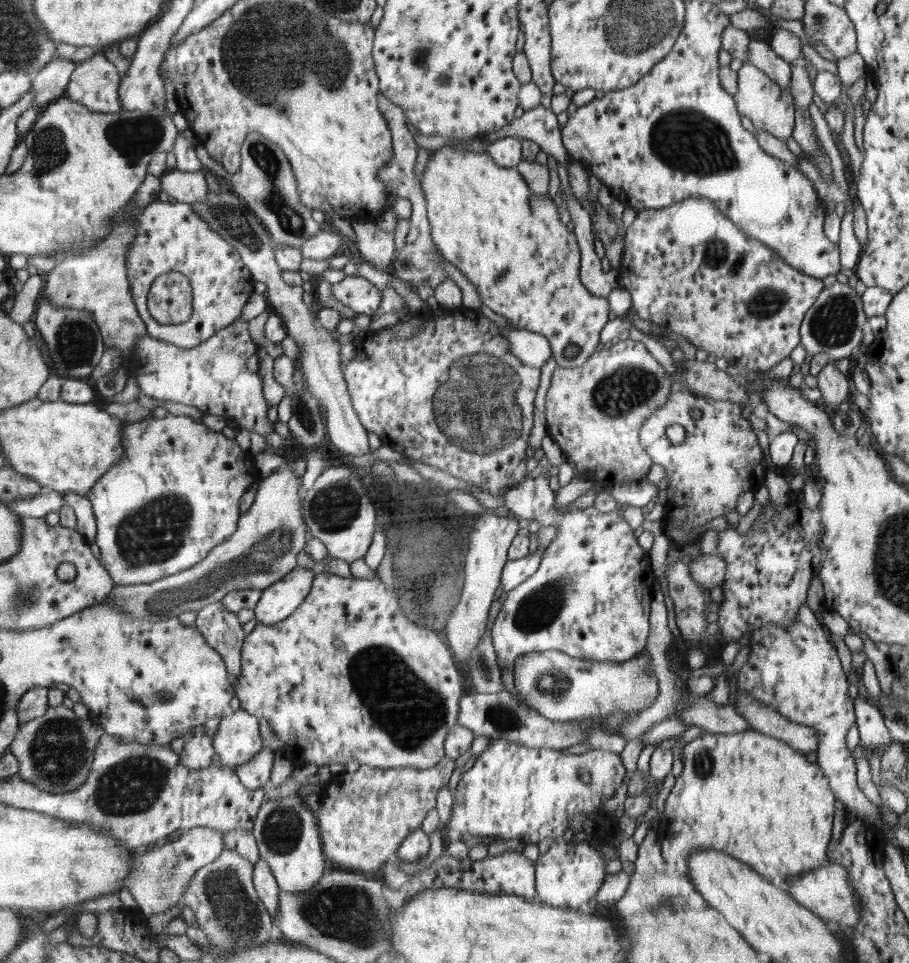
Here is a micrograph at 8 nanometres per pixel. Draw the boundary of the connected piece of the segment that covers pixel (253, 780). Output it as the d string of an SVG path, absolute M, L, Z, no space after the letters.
M270 748L260 750L260 753L246 764L238 766L235 772L242 780L243 786L254 791L262 786L267 786L273 768L274 756L275 751Z

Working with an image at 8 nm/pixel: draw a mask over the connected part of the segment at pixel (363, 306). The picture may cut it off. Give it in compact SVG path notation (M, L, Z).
M348 275L332 285L332 298L358 315L375 319L382 304L382 294L375 285L358 275Z

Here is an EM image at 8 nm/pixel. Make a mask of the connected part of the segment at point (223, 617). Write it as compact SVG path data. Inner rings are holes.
M212 602L198 611L194 625L207 640L208 646L224 658L228 678L232 678L234 686L242 675L241 652L246 636L242 624L238 624L236 612L228 610L222 602Z

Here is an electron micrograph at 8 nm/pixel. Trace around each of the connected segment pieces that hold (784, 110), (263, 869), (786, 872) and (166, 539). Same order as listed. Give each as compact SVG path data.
M750 63L743 64L738 73L738 93L736 93L736 110L750 118L757 130L764 130L776 138L786 141L794 131L795 102L791 92L778 86L768 78L768 74Z
M259 859L254 866L253 885L271 918L276 918L278 916L280 889L275 875L272 874L271 867L268 866L268 862L264 862L262 859Z
M755 729L747 730L747 732L722 735L719 733L704 732L702 737L690 741L683 748L682 758L684 770L682 774L676 778L675 784L665 800L664 819L658 827L659 842L662 844L662 854L666 862L676 866L676 870L680 870L682 874L688 872L688 856L696 850L716 850L716 852L724 852L731 855L732 858L739 859L752 866L752 870L760 870L760 874L764 874L764 878L772 878L772 883L775 883L776 888L784 890L789 894L788 888L785 888L785 883L804 872L810 872L818 867L828 863L827 849L832 837L832 820L834 819L834 793L830 788L828 778L823 774L816 762L809 762L806 755L800 750L794 750L787 746L787 743L781 742L779 739L771 738L767 735L762 735Z
M168 414L159 419L148 416L140 421L124 426L123 429L124 458L99 479L99 482L86 494L93 507L97 524L96 544L100 548L99 561L107 568L117 585L147 585L161 578L182 572L196 563L204 560L216 545L228 540L238 528L240 520L240 496L244 495L250 485L256 481L256 474L252 472L250 482L250 456L236 444L236 439L228 438L222 432L210 430L201 420L192 417Z

